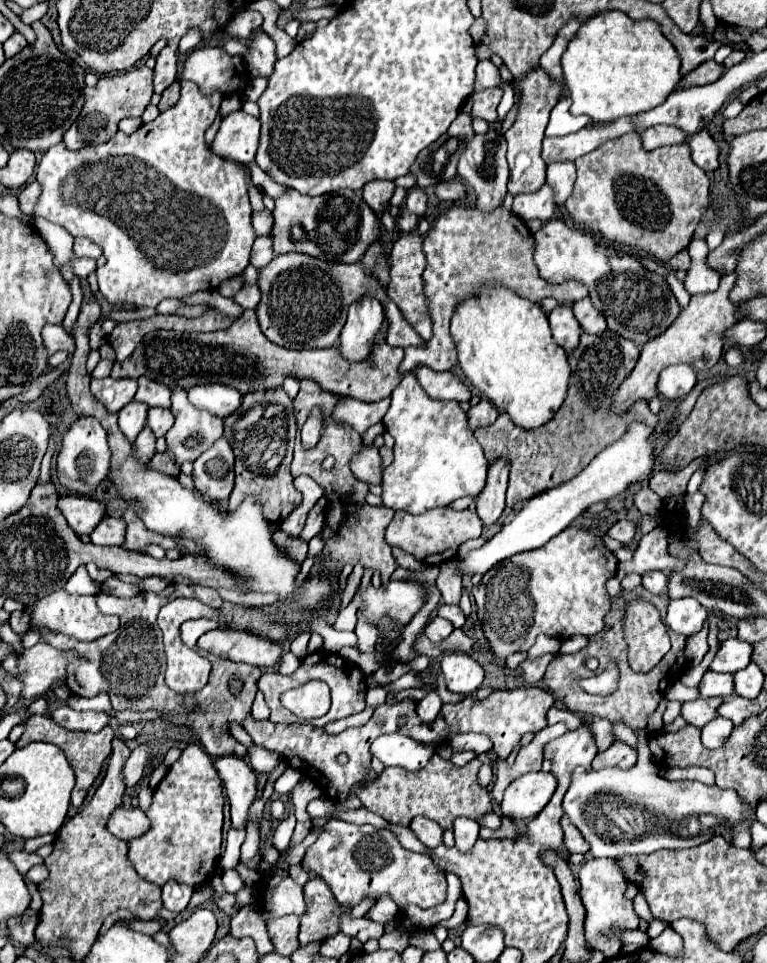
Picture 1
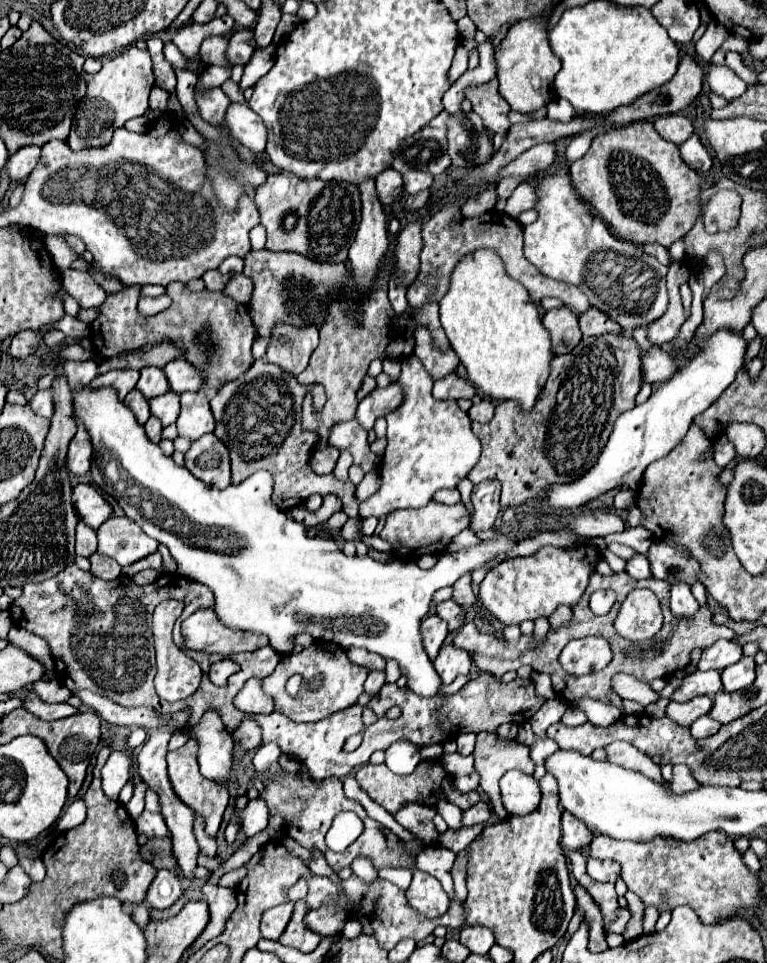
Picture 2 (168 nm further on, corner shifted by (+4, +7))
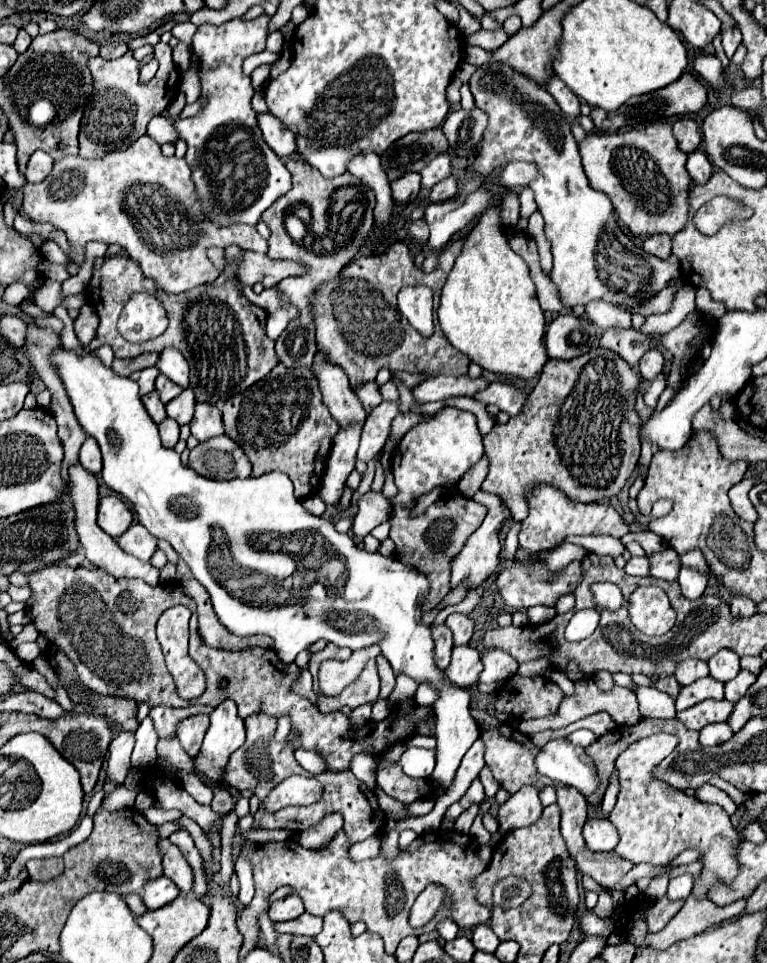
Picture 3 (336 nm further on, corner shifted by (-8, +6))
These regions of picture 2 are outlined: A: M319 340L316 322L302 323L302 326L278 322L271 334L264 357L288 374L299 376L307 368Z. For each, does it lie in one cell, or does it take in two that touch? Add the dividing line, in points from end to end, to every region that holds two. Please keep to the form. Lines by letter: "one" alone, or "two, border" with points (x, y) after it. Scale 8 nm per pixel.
A: one

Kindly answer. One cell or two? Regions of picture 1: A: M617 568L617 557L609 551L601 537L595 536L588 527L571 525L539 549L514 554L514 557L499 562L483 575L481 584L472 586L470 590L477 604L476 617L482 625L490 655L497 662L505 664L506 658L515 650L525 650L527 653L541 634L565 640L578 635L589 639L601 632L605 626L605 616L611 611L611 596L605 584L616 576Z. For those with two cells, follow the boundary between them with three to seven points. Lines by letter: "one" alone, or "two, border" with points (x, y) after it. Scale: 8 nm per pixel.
A: one

